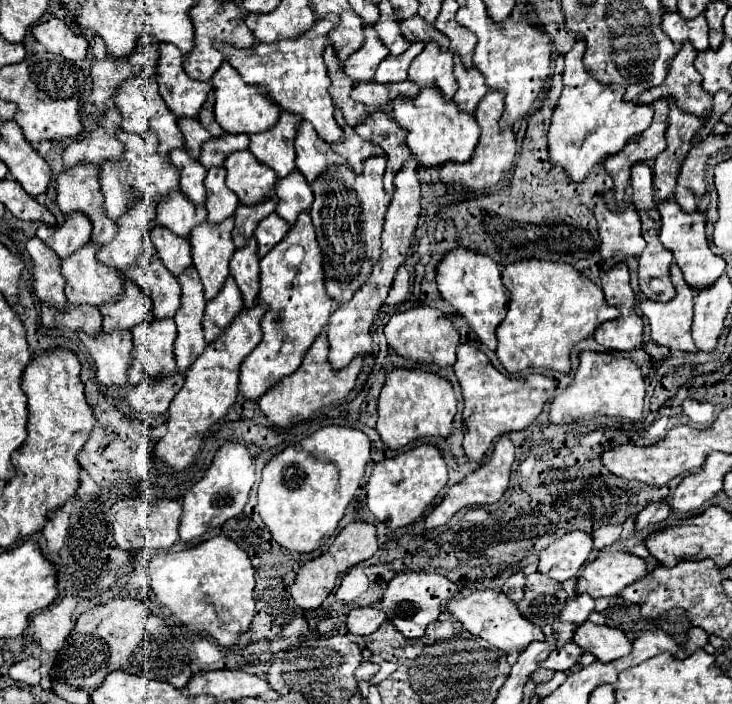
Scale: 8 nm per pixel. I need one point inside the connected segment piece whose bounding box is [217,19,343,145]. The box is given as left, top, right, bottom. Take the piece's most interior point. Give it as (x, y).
(292, 72)

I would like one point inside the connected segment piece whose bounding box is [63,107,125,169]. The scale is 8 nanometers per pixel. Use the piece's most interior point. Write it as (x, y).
(102, 144)

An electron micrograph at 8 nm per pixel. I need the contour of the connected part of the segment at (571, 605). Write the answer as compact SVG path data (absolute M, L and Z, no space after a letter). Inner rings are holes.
M577 595L573 601L567 603L567 607L561 611L559 619L561 619L561 623L581 625L587 621L593 607L595 607L595 601L589 595Z

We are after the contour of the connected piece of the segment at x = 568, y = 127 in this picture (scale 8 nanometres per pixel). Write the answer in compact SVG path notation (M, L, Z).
M581 41L565 55L565 71L563 71L563 93L557 101L557 107L551 117L549 129L549 163L561 167L573 183L581 183L585 175L607 157L619 153L625 143L645 131L653 119L651 105L635 105L631 101L623 101L625 87L621 85L603 85L593 79L583 67L585 47Z

